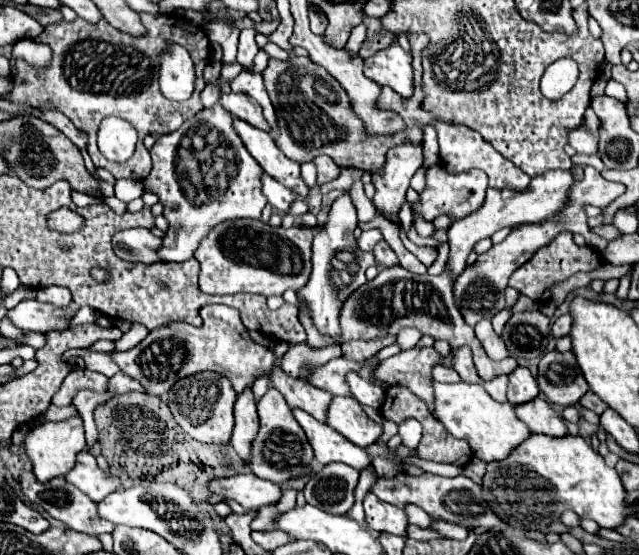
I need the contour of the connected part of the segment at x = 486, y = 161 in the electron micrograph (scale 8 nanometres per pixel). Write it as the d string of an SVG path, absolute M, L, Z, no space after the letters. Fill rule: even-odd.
M434 123L434 129L438 131L438 143L440 143L440 167L448 173L460 173L470 169L480 169L488 175L490 187L494 189L512 189L522 191L530 185L530 177L514 167L508 159L504 159L484 137L480 137L478 131L466 127L466 125L454 125L454 123Z

